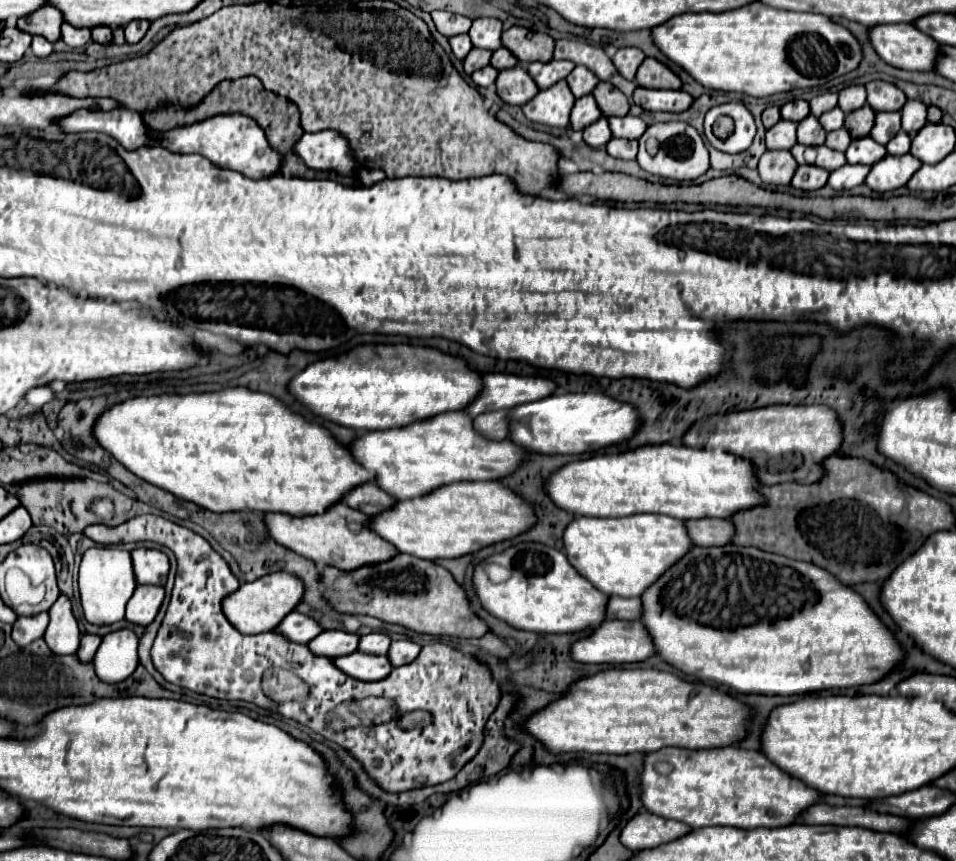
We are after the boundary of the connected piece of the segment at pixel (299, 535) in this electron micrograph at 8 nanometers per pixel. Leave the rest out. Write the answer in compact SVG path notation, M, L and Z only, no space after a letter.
M337 504L331 510L327 510L321 516L289 516L289 514L265 514L265 524L271 532L271 536L285 548L291 548L303 558L315 560L317 564L325 566L335 566L339 570L351 572L361 566L369 564L381 564L385 560L395 558L397 548L377 536L369 528L369 516L363 512L349 508L347 504Z

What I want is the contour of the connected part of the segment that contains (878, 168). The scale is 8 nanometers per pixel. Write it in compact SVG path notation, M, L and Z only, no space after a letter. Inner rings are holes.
M911 154L885 156L883 160L871 166L871 172L865 184L875 192L889 192L905 186L919 168L921 168L921 162Z

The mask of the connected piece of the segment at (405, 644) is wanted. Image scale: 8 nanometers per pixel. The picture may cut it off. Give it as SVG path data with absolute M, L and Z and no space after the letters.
M399 640L393 642L389 648L389 660L393 662L393 666L405 666L409 662L413 662L421 652L421 646L411 642L411 640Z

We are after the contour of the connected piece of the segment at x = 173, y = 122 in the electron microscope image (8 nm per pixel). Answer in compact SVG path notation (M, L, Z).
M255 76L221 82L219 86L213 88L213 92L209 96L205 96L205 100L199 106L195 106L191 110L179 110L177 112L177 108L171 106L171 108L165 108L163 112L145 112L143 120L151 130L165 132L165 130L171 130L171 128L177 128L177 126L183 126L183 124L195 124L195 122L207 120L207 118L211 118L211 114L237 114L237 112L239 114L249 114L265 130L267 140L271 144L277 144L277 150L281 150L285 154L285 158L287 158L285 164L283 164L283 174L285 176L297 176L297 178L317 178L319 176L317 170L307 168L303 164L303 160L299 160L291 152L291 144L295 144L303 134L301 124L299 124L299 112L297 112L295 104L289 102L287 98L283 98L283 96L267 92Z

